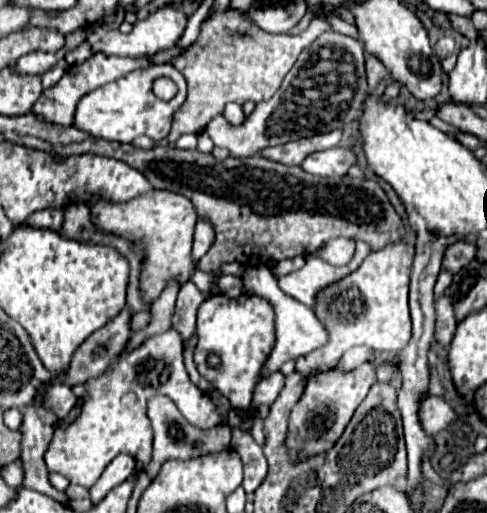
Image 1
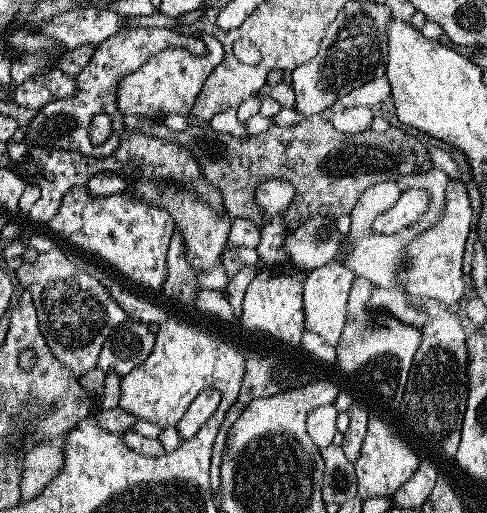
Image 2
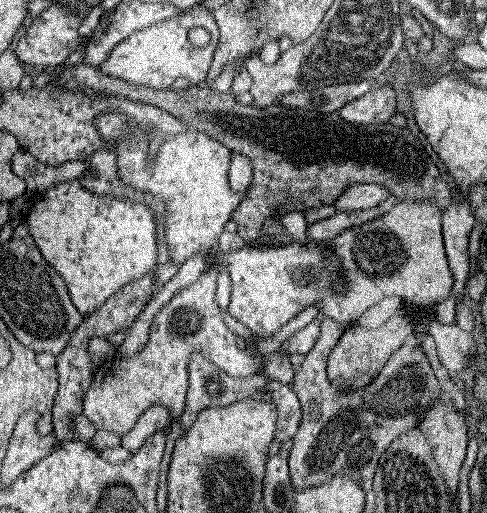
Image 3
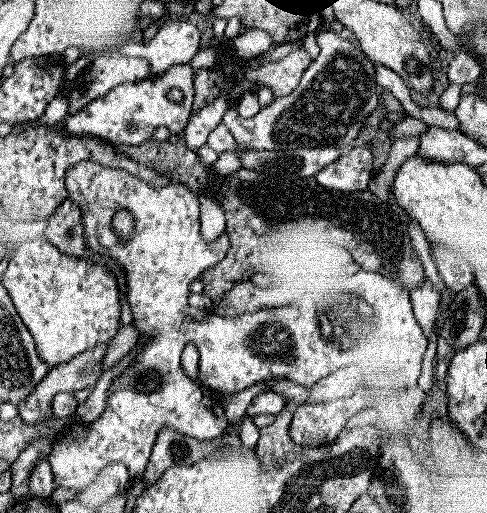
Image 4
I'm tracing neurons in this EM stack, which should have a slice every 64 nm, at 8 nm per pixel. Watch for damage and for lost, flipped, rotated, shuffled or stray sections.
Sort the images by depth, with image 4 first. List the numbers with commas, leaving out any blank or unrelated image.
4, 3, 1, 2

